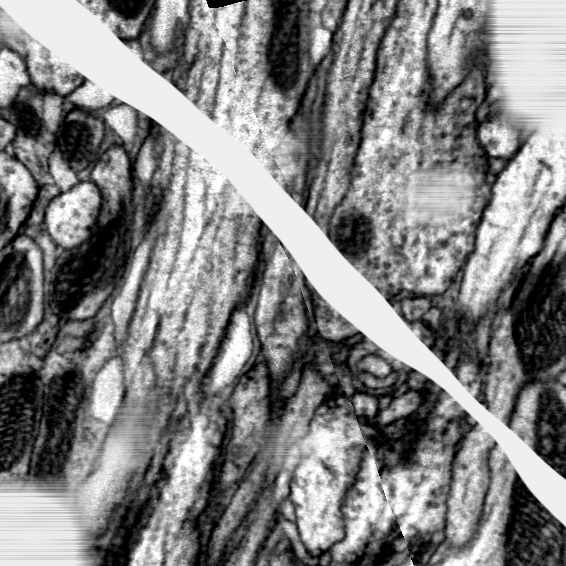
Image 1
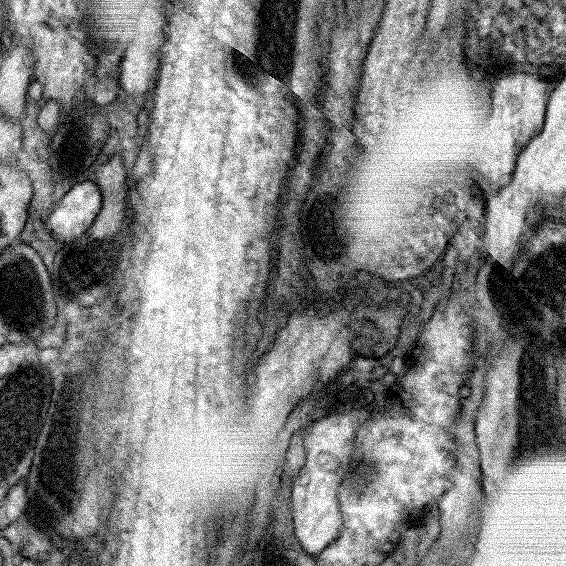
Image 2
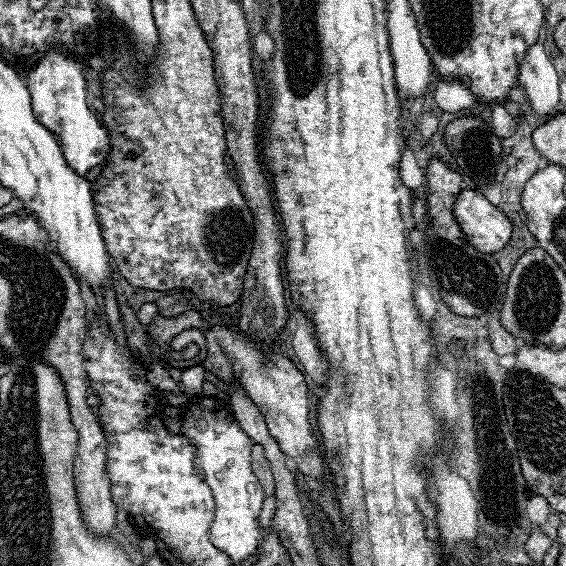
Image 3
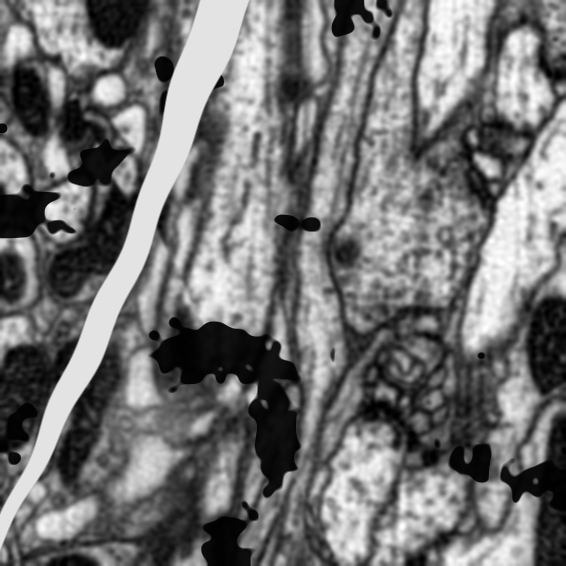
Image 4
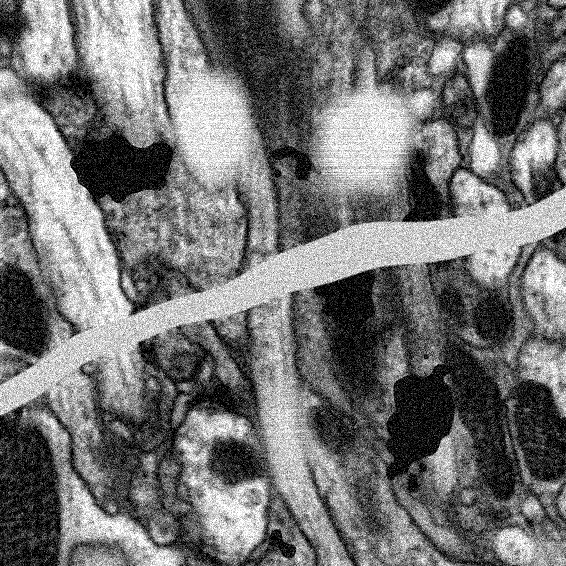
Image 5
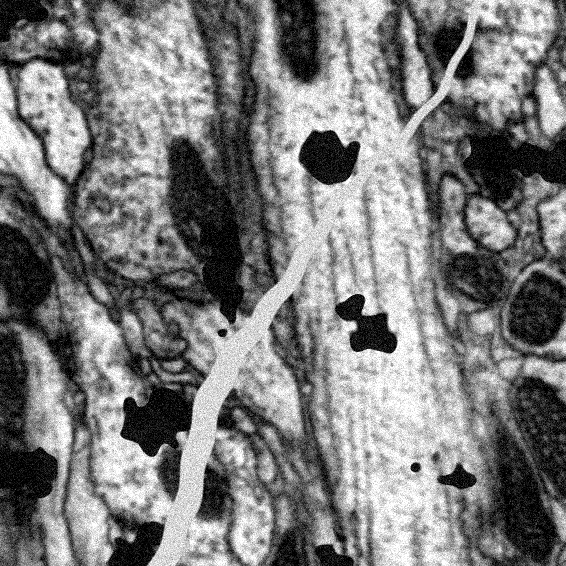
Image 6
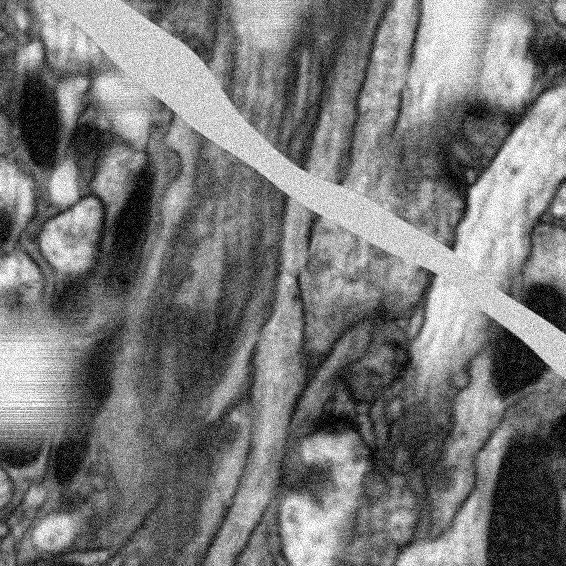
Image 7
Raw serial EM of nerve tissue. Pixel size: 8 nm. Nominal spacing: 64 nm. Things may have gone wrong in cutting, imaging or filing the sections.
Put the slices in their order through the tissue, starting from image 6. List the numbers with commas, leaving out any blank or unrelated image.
6, 2, 3, 1, 4, 7, 5

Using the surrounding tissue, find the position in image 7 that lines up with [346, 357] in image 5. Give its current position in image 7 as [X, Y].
[217, 348]

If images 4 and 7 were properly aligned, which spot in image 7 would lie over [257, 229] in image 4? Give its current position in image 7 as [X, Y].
[245, 207]

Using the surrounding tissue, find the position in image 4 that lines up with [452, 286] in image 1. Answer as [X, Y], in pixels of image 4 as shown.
[459, 302]

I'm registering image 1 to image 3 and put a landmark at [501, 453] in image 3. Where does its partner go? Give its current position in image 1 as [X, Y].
[45, 455]

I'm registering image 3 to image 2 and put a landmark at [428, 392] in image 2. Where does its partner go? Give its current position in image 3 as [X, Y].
[126, 401]

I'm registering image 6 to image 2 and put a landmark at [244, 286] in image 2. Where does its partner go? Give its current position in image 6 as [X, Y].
[314, 297]

